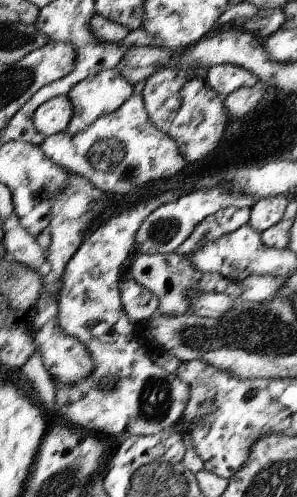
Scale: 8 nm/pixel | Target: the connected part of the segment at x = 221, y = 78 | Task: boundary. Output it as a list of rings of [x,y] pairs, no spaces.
[[[230,63],[207,67],[204,79],[223,98],[238,89],[253,87],[259,81],[245,68]]]

